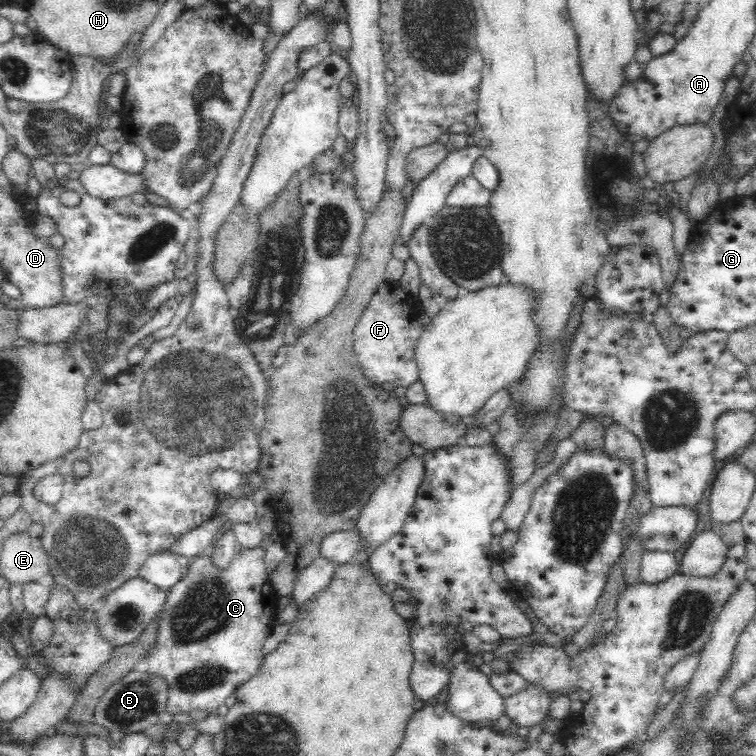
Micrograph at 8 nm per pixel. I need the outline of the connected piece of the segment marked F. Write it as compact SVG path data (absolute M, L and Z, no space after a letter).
M399 281L395 283L382 282L370 298L368 306L353 328L353 352L356 353L357 362L361 372L368 380L374 381L378 386L382 382L392 382L395 386L410 386L411 382L418 381L418 367L414 358L414 349L425 325L417 319L421 308L414 301L414 296L406 292Z

